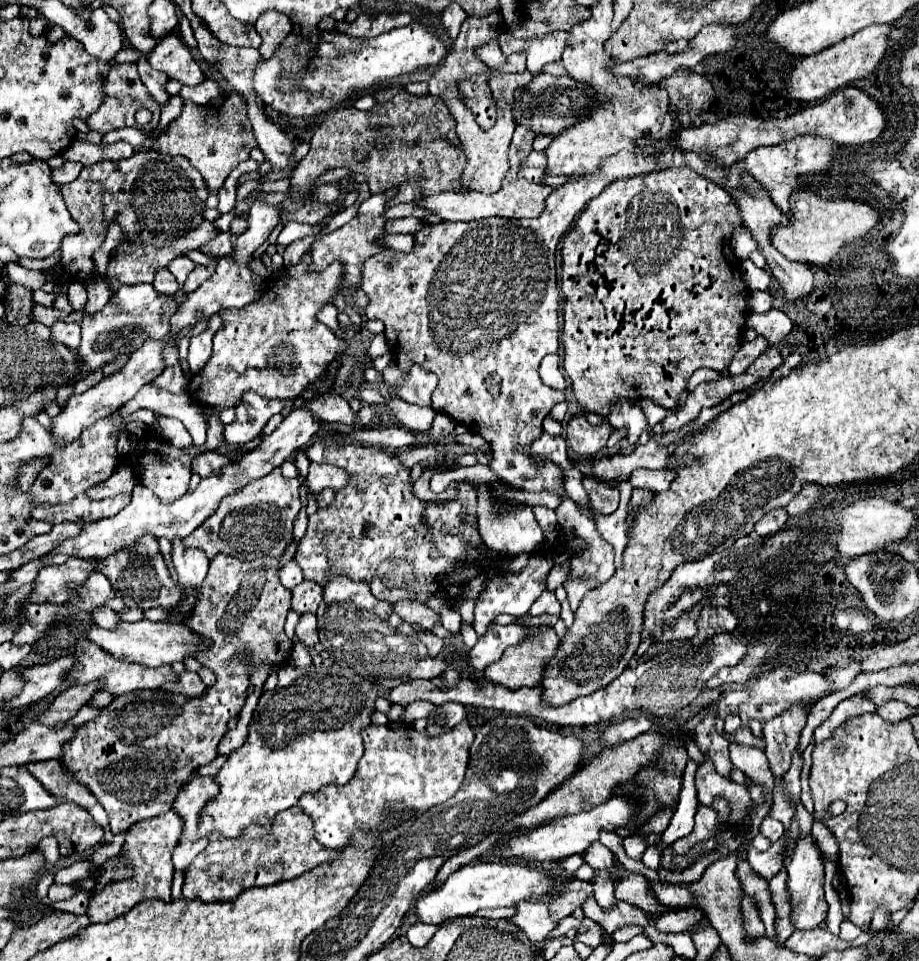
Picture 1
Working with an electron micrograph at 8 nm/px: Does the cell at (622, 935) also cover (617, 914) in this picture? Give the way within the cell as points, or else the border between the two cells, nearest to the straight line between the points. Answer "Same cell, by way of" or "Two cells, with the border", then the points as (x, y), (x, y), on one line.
Two cells, with the border (610, 936), (615, 931), (618, 931), (618, 929), (623, 929), (627, 926), (638, 926), (643, 929)

